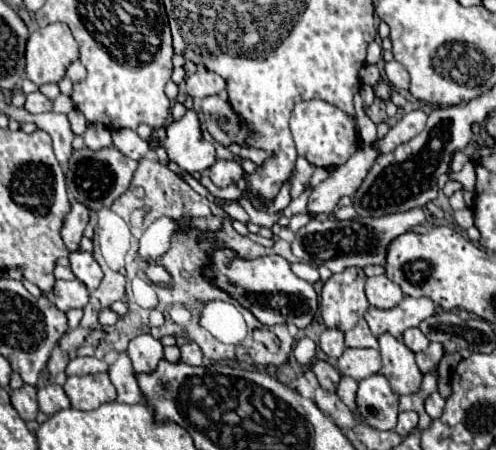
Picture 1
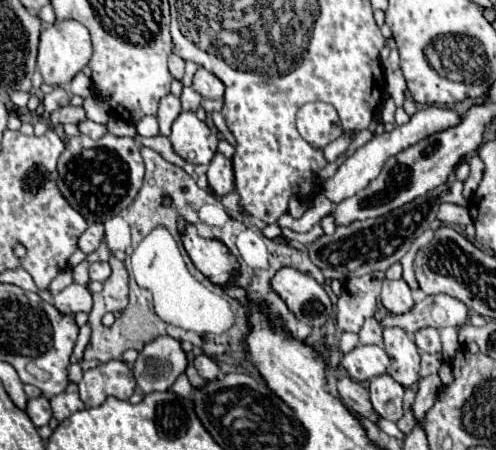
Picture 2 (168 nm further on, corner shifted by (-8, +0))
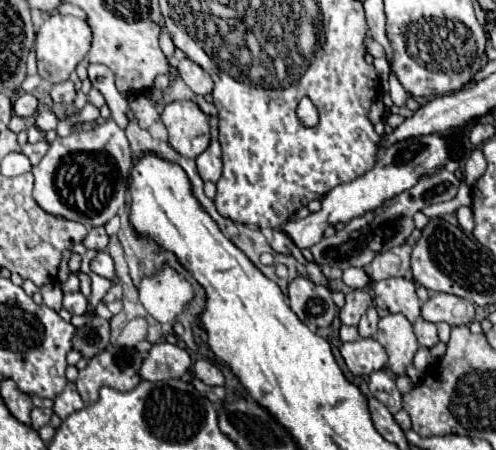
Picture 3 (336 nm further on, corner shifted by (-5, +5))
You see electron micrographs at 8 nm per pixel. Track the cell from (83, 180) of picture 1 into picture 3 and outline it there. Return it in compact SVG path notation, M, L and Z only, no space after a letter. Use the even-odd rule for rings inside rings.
M111 118L89 132L73 132L67 138L55 138L43 160L33 166L33 200L51 216L81 222L91 228L105 226L119 208L125 206L131 162L127 136Z

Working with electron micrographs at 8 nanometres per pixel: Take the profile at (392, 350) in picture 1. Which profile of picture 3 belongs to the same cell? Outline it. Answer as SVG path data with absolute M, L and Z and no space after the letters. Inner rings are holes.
M387 314L379 320L377 340L389 354L389 368L393 374L405 374L405 368L413 362L419 342L413 334L411 322L403 314Z

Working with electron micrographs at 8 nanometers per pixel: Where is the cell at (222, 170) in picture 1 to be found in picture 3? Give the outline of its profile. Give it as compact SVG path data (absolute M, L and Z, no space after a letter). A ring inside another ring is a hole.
M211 140L209 148L197 156L197 168L203 180L217 182L221 178L221 148L218 140Z

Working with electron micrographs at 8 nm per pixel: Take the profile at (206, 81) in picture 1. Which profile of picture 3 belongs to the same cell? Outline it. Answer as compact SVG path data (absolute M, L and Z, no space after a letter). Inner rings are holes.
M183 58L177 66L179 76L183 78L183 82L195 92L195 94L209 94L213 90L213 80L211 76L195 62L191 62L189 58Z

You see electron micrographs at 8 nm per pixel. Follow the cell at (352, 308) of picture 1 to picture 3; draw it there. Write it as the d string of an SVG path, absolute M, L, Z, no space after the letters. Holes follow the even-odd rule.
M353 290L353 292L349 292L347 294L347 302L345 302L345 306L341 308L341 314L339 314L341 322L347 324L347 326L357 326L359 324L359 318L369 308L369 302L373 302L369 298L371 296L365 290Z

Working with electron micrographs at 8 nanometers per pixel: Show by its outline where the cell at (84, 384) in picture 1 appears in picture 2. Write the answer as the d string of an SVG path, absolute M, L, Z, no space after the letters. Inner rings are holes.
M108 361L84 371L78 387L82 403L86 407L98 407L110 395L116 399L130 399L136 389L136 381L124 361Z

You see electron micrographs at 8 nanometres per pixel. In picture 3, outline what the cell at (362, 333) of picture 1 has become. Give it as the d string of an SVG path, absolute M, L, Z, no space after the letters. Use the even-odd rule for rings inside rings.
M371 306L371 308L365 312L365 316L361 318L361 322L359 322L359 334L361 334L363 338L373 338L373 336L377 334L377 322L379 322L377 308Z

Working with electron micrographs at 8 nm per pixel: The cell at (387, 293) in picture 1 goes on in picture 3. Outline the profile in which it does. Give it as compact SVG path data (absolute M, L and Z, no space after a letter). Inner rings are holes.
M385 278L373 284L375 306L387 312L399 312L411 322L421 318L421 300L417 298L415 284L405 278Z

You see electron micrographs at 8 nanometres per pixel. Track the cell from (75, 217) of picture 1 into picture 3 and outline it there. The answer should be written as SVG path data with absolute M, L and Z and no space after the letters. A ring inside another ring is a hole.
M89 228L89 234L85 236L83 240L85 248L89 250L107 250L107 244L109 244L109 236L105 232L105 228Z

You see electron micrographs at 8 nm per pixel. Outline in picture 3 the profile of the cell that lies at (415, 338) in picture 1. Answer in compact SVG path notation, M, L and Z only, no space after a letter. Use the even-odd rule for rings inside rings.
M417 320L413 324L413 330L415 330L415 336L419 340L421 346L435 346L439 342L439 336L437 336L437 328L433 322L427 322L427 320Z

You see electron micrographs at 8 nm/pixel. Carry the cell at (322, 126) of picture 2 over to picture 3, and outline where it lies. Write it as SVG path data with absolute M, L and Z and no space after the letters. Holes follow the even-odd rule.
M303 98L303 100L299 102L297 114L299 114L299 118L301 118L301 122L303 122L305 126L317 124L317 108L311 104L309 98Z

